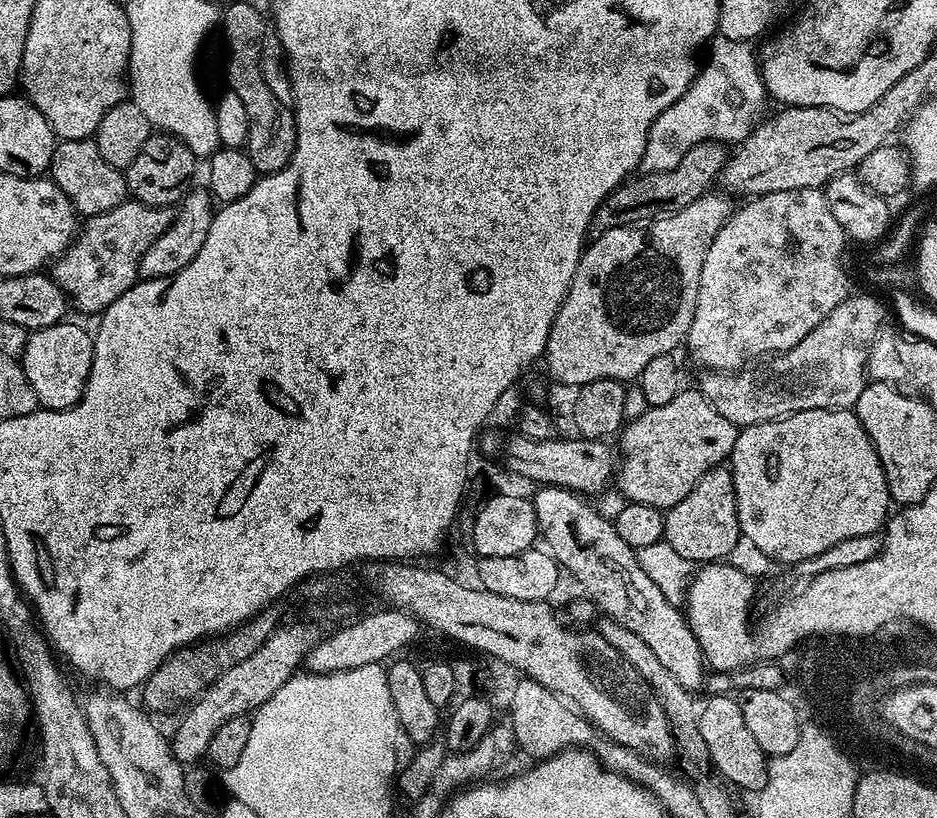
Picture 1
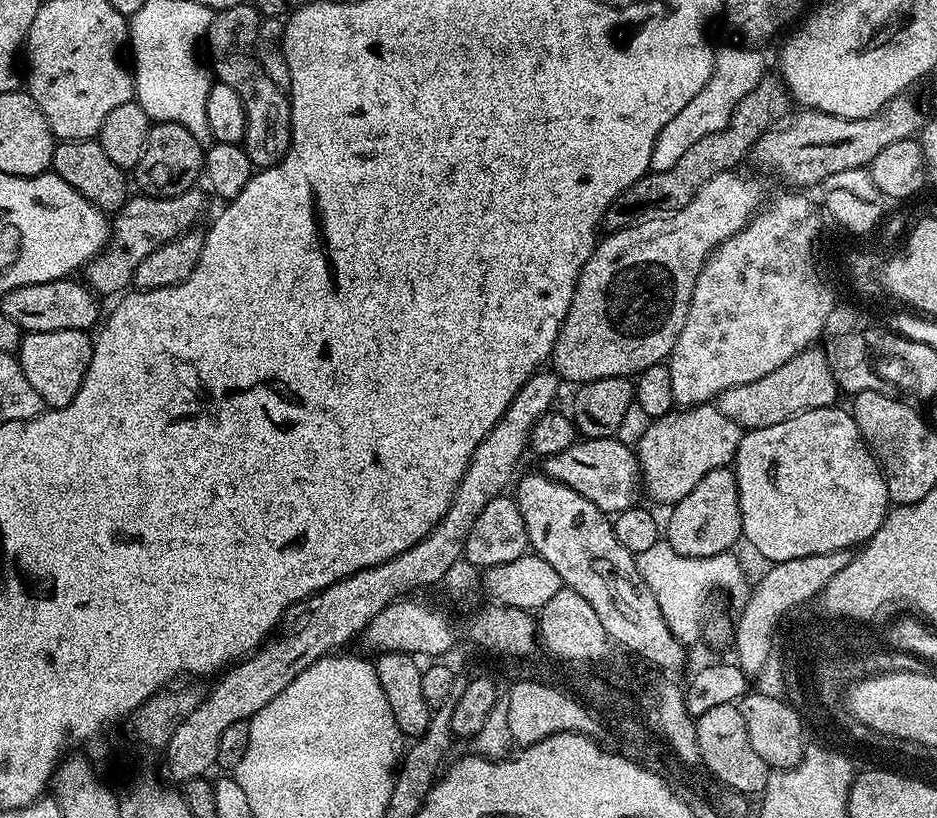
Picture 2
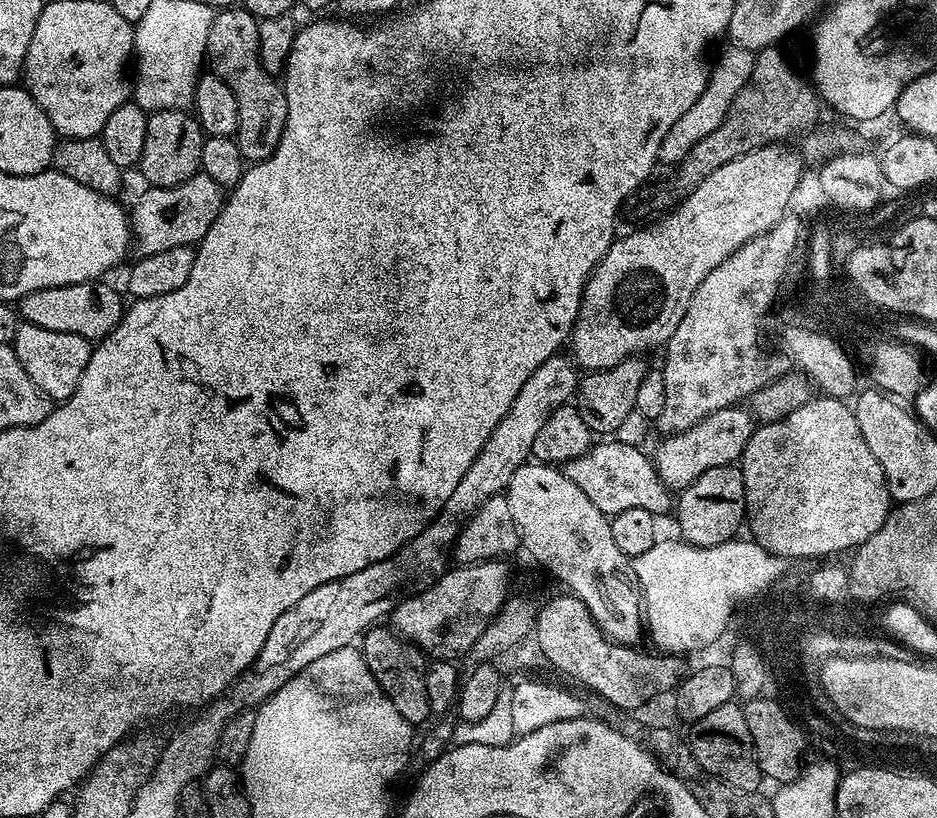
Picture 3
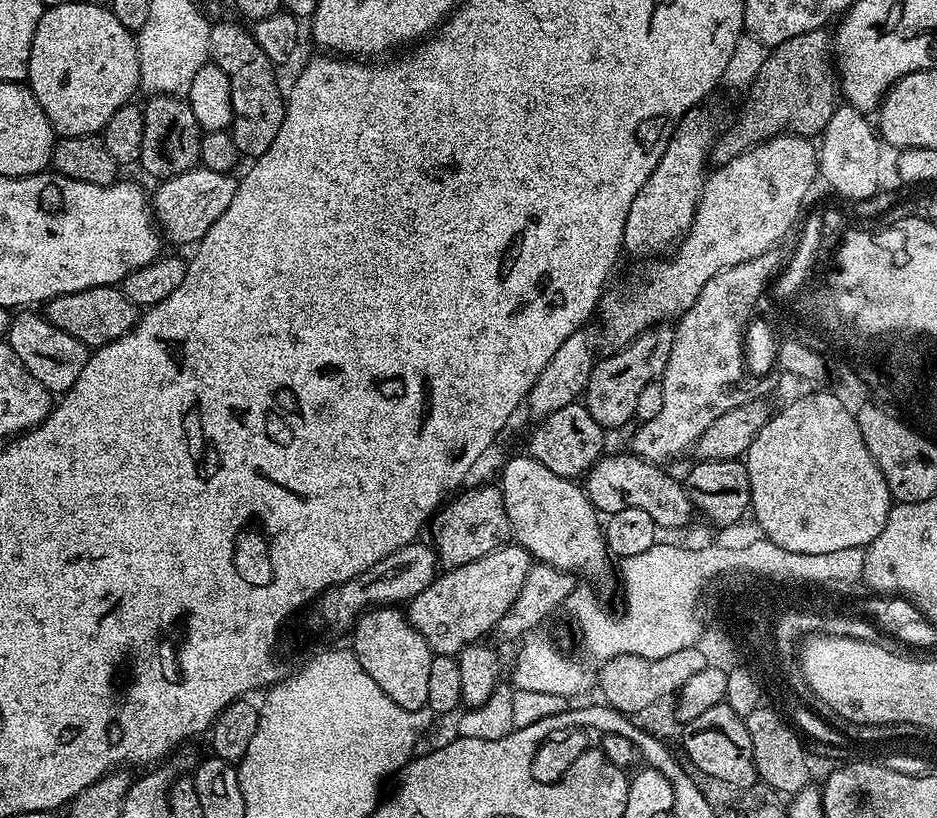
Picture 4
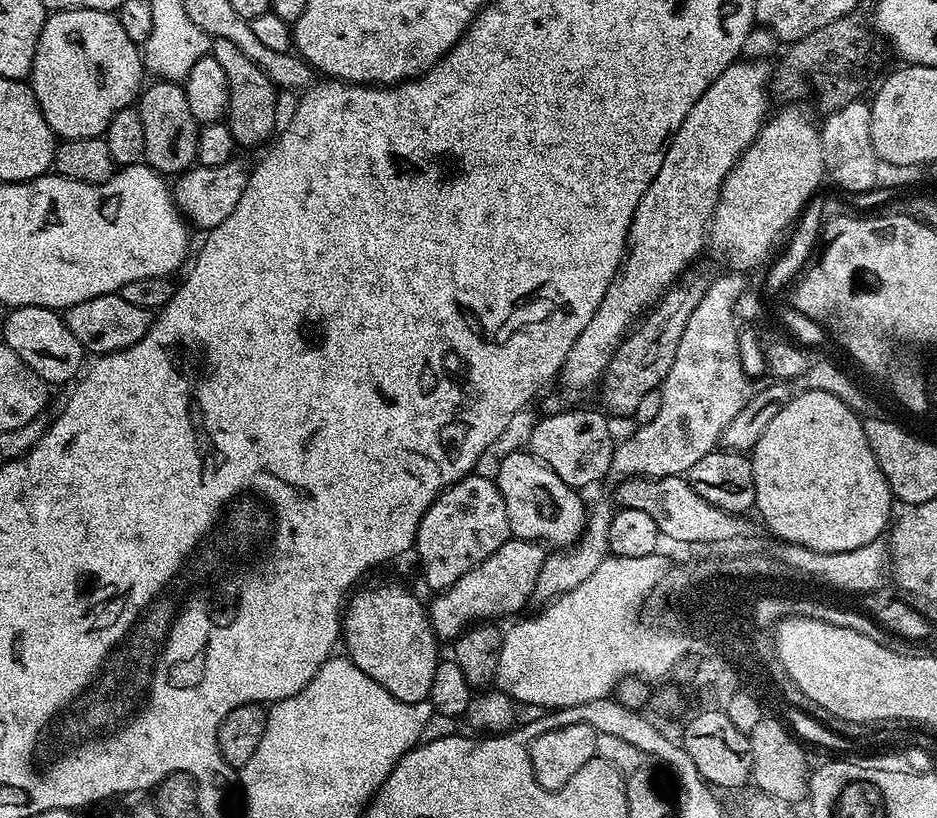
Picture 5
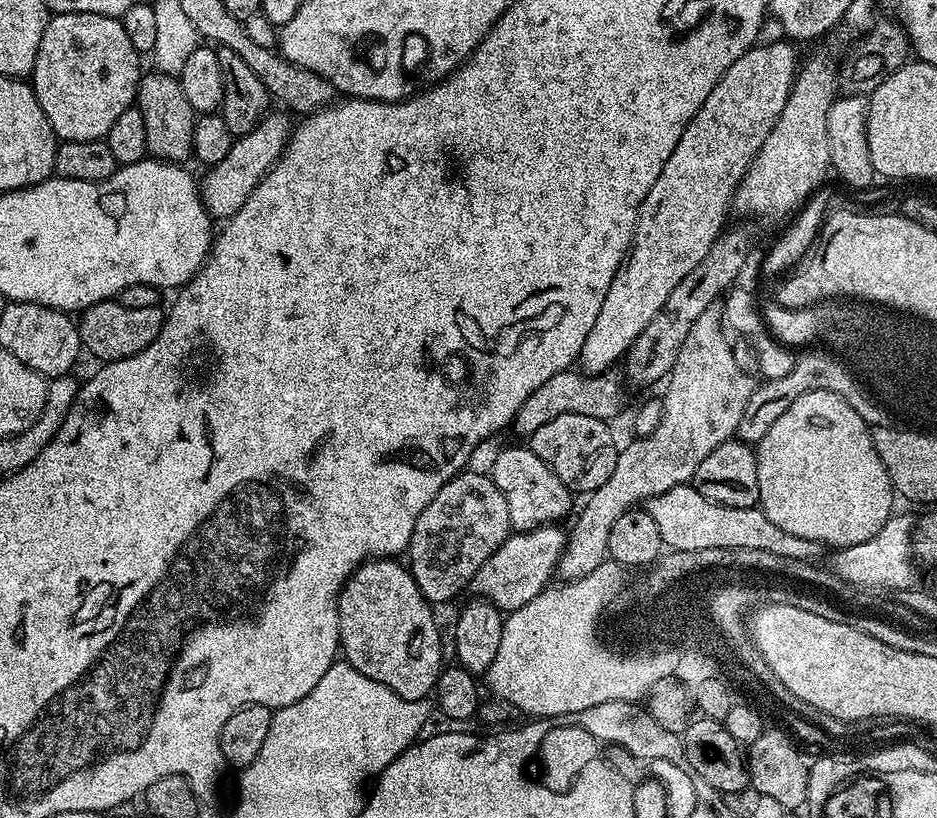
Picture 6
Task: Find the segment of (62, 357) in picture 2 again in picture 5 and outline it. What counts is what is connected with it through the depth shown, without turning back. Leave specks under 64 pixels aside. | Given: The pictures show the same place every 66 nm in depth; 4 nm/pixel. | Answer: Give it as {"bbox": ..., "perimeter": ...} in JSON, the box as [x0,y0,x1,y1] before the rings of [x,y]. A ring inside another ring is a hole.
{"bbox":[2,307,86,386],"perimeter":[[[44,307],[11,309],[2,322],[2,328],[4,328],[3,343],[42,377],[45,384],[49,386],[64,384],[67,380],[75,381],[81,375],[86,364],[86,353],[78,338],[70,334],[63,315],[57,309]]]}

